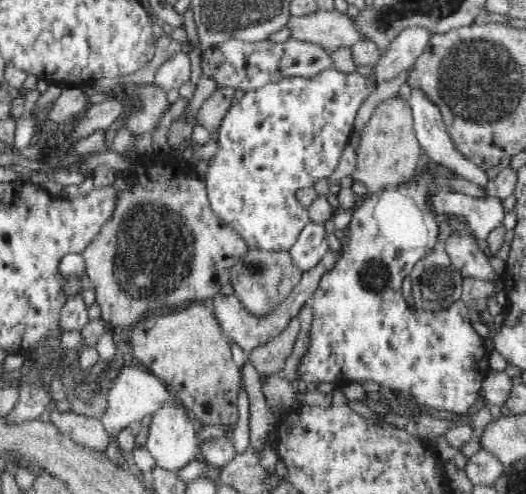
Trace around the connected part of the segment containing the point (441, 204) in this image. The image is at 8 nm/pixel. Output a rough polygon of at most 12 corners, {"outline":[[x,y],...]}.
{"outline":[[430,185],[428,204],[438,216],[456,216],[486,240],[503,226],[499,197],[444,193]]}

